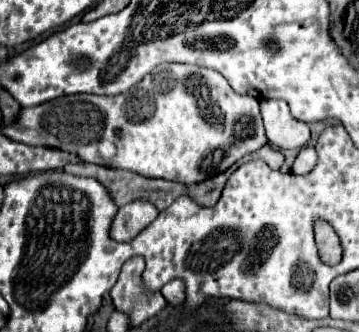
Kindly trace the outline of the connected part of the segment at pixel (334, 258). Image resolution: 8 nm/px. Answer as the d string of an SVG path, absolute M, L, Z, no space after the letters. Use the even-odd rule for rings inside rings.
M316 223L316 243L320 247L320 257L324 257L324 263L338 263L342 257L340 243L336 239L336 233L328 223Z

